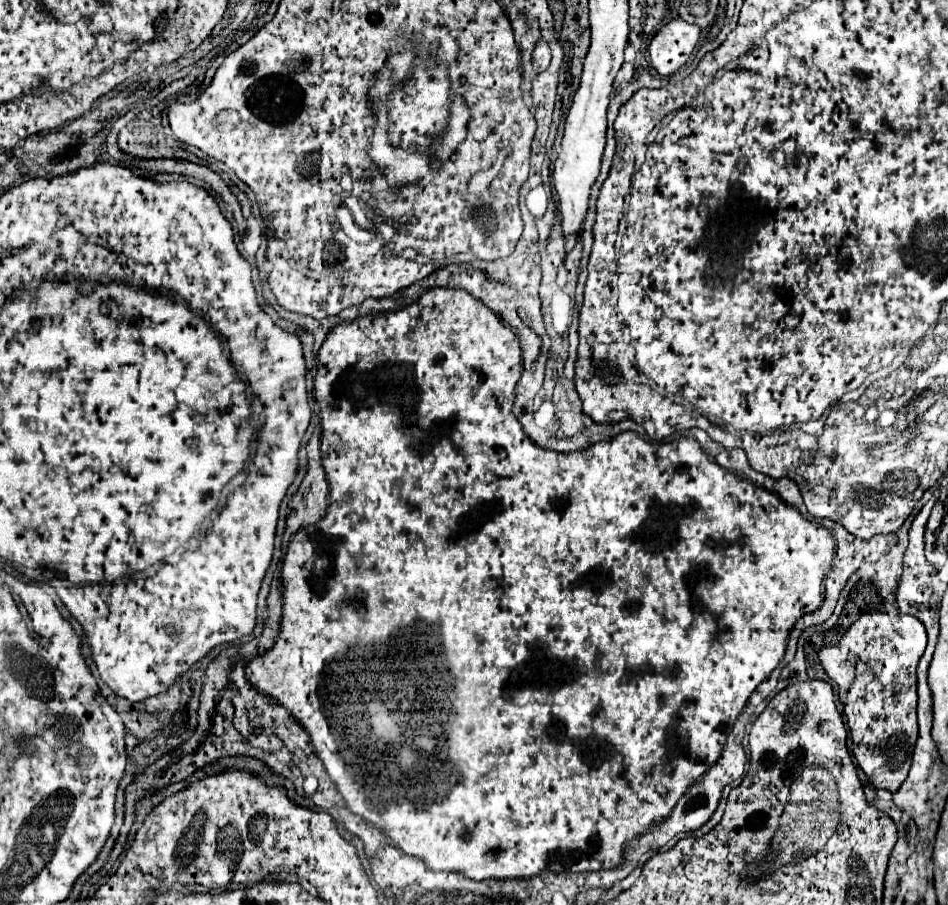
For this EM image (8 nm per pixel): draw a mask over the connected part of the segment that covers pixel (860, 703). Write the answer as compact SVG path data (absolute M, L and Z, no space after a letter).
M859 614L851 628L843 634L837 646L821 648L819 660L827 676L839 686L839 700L843 704L843 714L851 730L853 756L857 758L861 770L869 776L875 788L885 788L897 792L905 782L911 756L917 740L917 662L927 646L925 626L911 615L900 615L899 620L891 620L887 614Z

